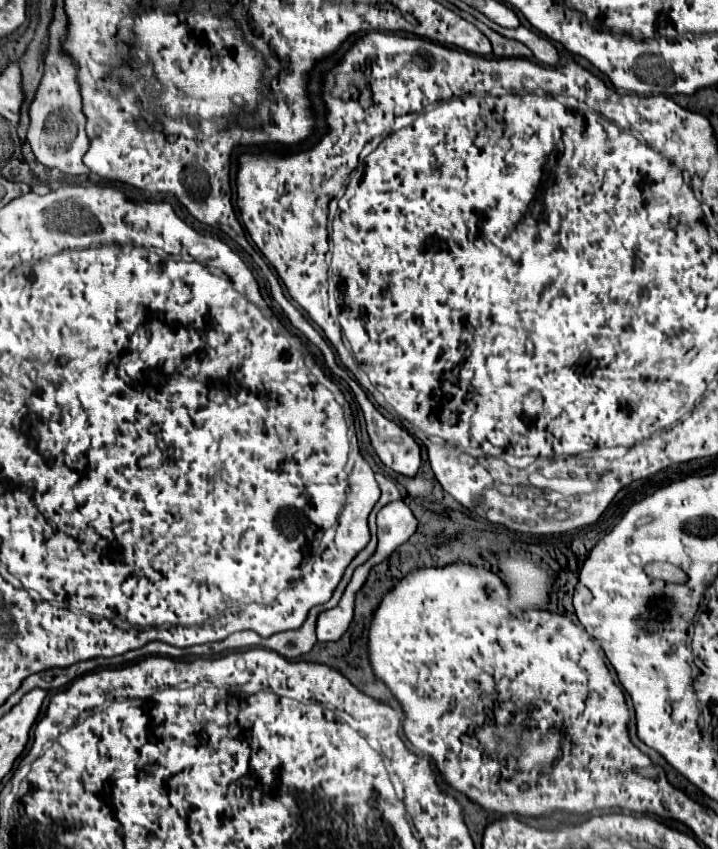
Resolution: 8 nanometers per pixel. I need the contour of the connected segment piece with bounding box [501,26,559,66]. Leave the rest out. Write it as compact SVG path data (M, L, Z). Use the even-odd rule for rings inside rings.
M519 26L519 28L501 28L501 34L503 34L505 38L513 38L513 40L523 42L523 44L533 52L533 56L535 56L539 62L543 62L543 64L553 66L553 64L557 64L557 60L559 60L557 48L555 48L545 36L533 32L533 30L529 30L529 28L525 28L525 26Z

